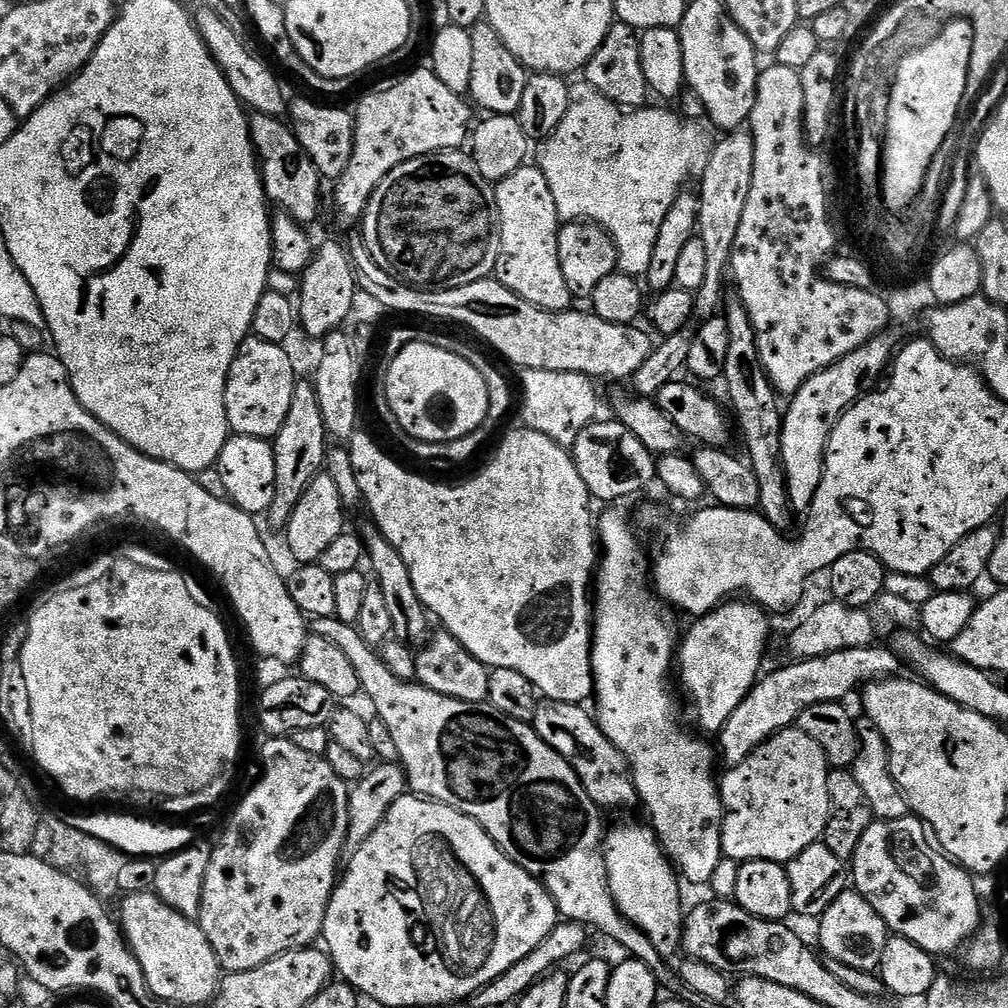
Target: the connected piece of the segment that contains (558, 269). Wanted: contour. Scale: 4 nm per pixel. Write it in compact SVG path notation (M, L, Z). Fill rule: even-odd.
M525 166L514 170L495 185L498 221L498 255L494 269L495 279L514 294L518 294L535 308L547 312L567 312L573 307L572 291L562 278L562 266L558 258L558 234L562 221L558 206L554 206L554 194L550 194L550 182L539 166Z

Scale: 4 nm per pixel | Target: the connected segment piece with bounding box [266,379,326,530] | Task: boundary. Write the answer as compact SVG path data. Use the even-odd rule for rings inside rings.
M301 379L294 390L294 398L290 398L290 414L286 414L286 422L282 422L282 430L278 430L272 444L276 485L274 486L274 502L268 508L266 519L277 530L287 525L298 498L304 493L308 483L324 468L326 455L324 440L326 441L326 429L322 410L318 406L315 383L311 379Z

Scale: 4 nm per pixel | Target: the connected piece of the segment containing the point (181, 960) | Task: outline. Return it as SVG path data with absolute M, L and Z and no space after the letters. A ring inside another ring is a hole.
M152 890L124 896L121 901L118 927L138 966L142 966L153 996L173 1006L207 1005L220 987L222 969L199 923L166 906Z

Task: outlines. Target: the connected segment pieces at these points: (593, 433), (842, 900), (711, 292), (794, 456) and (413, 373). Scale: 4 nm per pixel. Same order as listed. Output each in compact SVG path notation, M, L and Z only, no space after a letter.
M597 418L587 424L570 451L574 466L578 466L578 474L582 474L582 482L586 482L589 497L608 500L604 502L624 502L620 500L650 487L656 480L657 457L615 418Z
M846 890L830 902L823 916L819 917L821 922L821 942L819 947L823 955L830 960L837 960L846 966L854 966L854 970L863 972L876 972L882 962L882 950L886 950L886 942L889 938L886 922L862 898L855 890Z
M732 130L721 136L724 137L717 142L716 149L708 156L708 161L707 156L703 161L704 177L700 180L700 188L698 187L700 209L696 226L698 239L702 246L706 246L706 282L702 282L702 286L692 297L692 315L700 322L712 319L721 311L720 286L732 263L734 238L738 238L738 222L742 222L742 210L746 208L754 170L751 131Z
M888 334L870 338L870 342L858 346L858 350L846 354L846 358L814 374L814 378L806 381L787 401L782 412L782 466L784 477L788 480L788 498L793 509L807 510L812 507L812 499L824 473L824 451L828 448L828 439L836 429L840 415L860 399L865 391L864 383L871 376L889 367L897 348L898 344Z
M417 338L403 348L393 360L387 361L388 373L384 376L382 390L389 400L394 417L401 423L402 430L416 440L425 440L431 444L460 442L471 432L476 432L489 419L488 391L482 374L466 358L458 358L458 354L450 354L450 350L442 350L428 343L427 339Z

